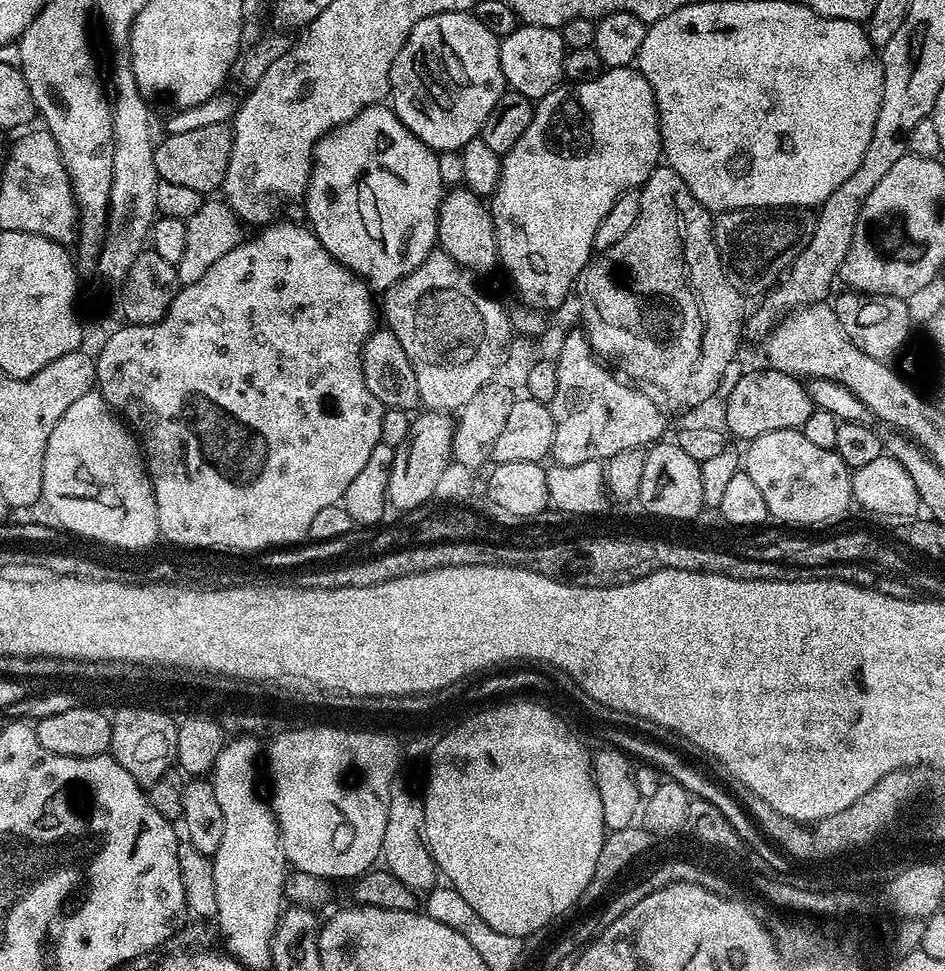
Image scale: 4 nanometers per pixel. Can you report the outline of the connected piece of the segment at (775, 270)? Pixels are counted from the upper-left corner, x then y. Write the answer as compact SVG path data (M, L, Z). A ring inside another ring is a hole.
M735 208L715 213L713 242L724 274L745 297L763 297L780 282L780 277L802 254L814 234L814 216L803 208Z

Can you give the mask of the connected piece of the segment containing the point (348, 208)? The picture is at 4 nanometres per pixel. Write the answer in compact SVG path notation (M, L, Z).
M381 102L378 104L371 104L369 108L364 108L359 114L353 118L350 122L346 122L345 124L338 125L337 128L332 129L332 131L327 132L321 140L316 142L316 151L314 153L314 163L312 166L312 173L310 174L310 178L308 179L308 189L304 192L302 197L302 203L304 203L304 208L308 211L308 220L307 223L310 225L312 229L312 233L316 235L318 238L318 242L322 245L324 249L328 251L330 255L334 257L334 259L339 264L345 264L349 270L354 273L356 277L363 280L365 284L368 285L369 288L373 290L387 290L390 286L394 286L400 280L411 277L411 272L414 274L420 272L420 267L422 266L422 262L426 262L433 255L434 249L437 247L436 243L436 227L438 226L438 210L440 209L440 202L444 199L444 193L446 191L446 185L442 182L442 173L438 171L438 162L440 161L439 155L433 152L432 149L427 148L427 146L417 138L414 134L410 134L410 130L406 130L406 126L402 121L396 116L396 113L392 111L391 107L387 103Z

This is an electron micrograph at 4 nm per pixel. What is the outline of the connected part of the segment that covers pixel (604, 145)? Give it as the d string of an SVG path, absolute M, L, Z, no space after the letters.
M635 67L610 68L601 72L598 78L581 84L561 82L554 90L550 90L550 94L535 101L532 121L530 126L526 126L526 134L522 134L522 138L514 142L510 151L503 153L500 162L500 181L490 197L490 211L498 245L498 264L501 269L504 267L508 271L517 294L528 303L525 305L536 310L545 310L544 308L558 307L567 298L572 284L574 288L580 273L587 268L589 260L594 255L594 234L598 234L598 222L602 222L602 218L610 214L610 206L614 206L614 202L622 193L639 189L650 178L651 172L661 163L661 160L662 141L656 95L654 90L650 90L650 82L646 82L644 75Z

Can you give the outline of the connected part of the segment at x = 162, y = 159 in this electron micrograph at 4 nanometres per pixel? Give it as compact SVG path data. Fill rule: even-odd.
M200 124L198 130L189 130L187 134L168 134L165 140L155 145L154 166L161 180L174 182L178 186L190 186L190 190L198 190L201 194L212 192L223 185L226 178L226 166L230 166L230 150L232 149L232 129L228 124L206 126Z

